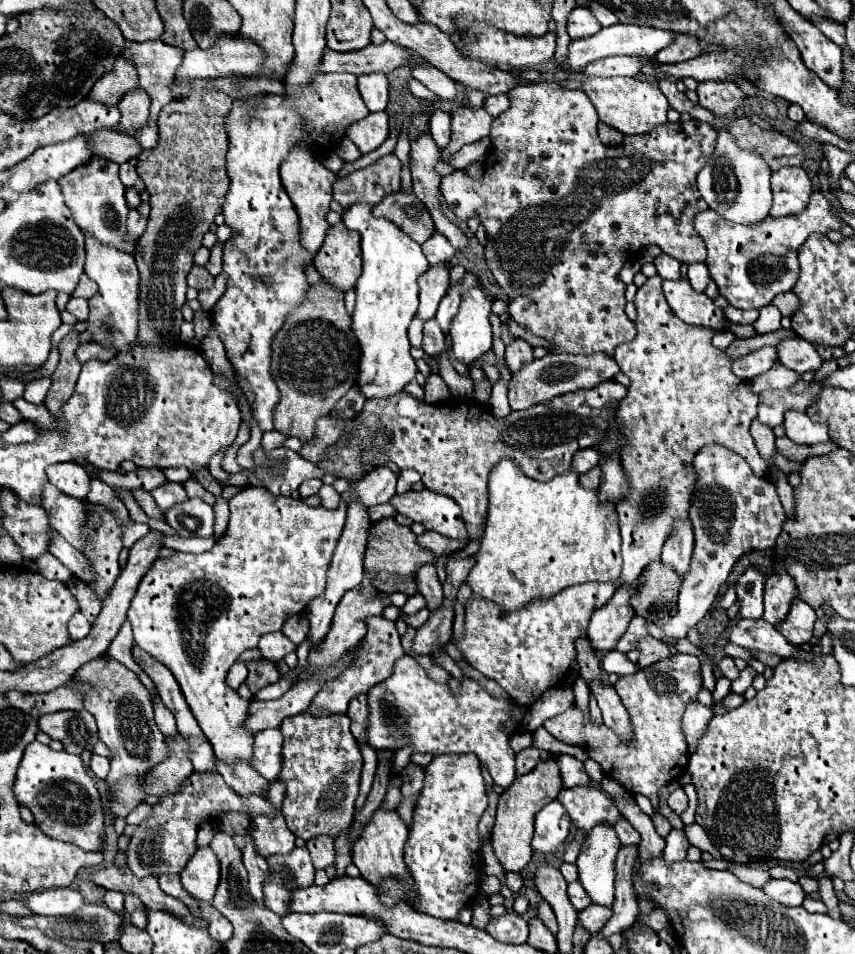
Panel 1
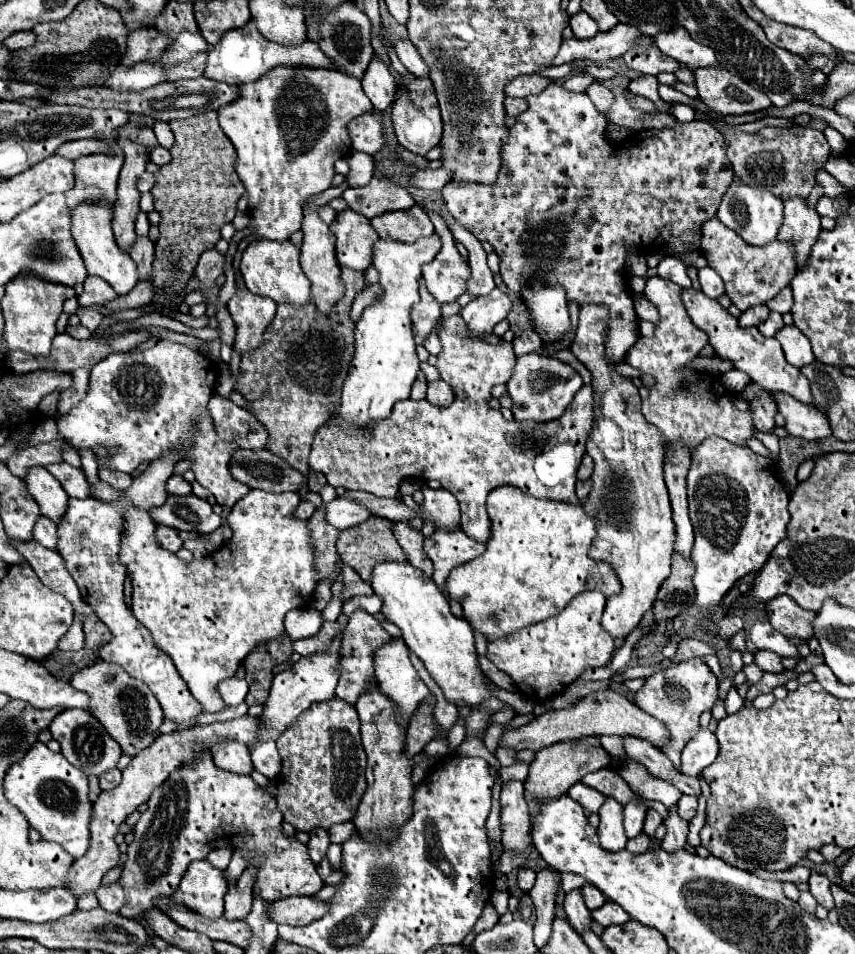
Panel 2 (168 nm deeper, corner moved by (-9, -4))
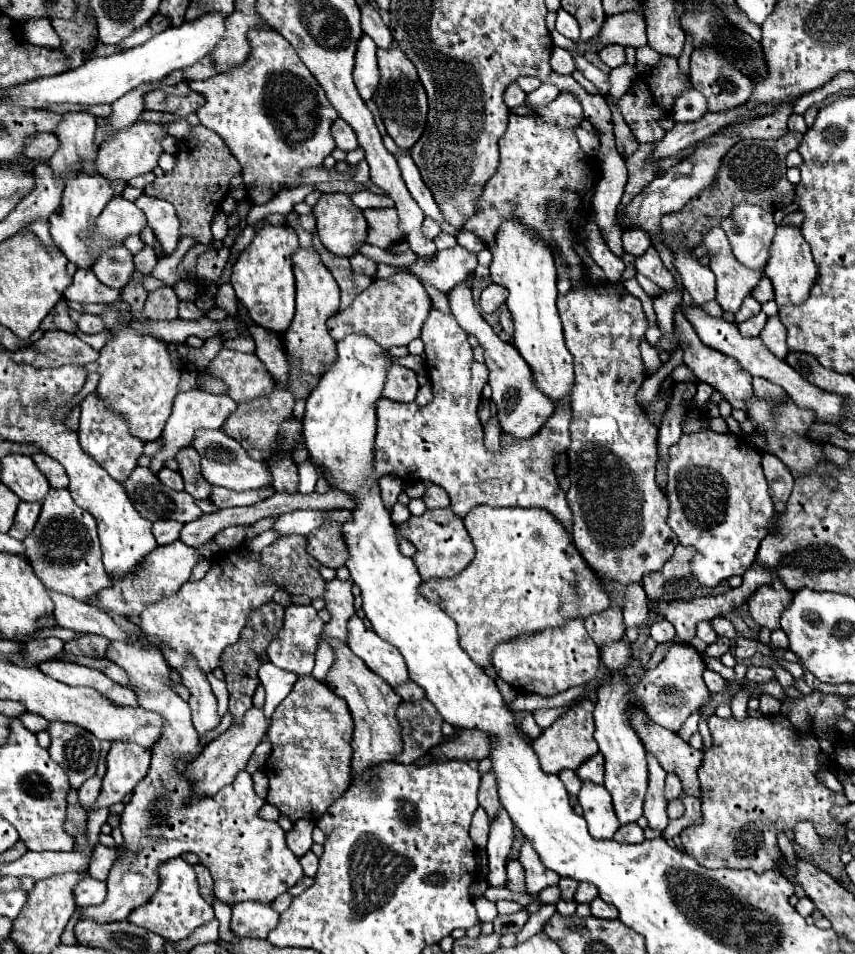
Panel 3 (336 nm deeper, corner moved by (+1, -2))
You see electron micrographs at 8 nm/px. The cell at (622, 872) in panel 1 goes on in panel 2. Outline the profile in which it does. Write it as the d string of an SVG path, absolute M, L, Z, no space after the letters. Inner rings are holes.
M640 833L638 837L634 837L634 839L628 839L628 845L626 845L626 849L628 849L630 853L644 853L644 851L648 849L648 845L650 845L650 839L648 839L648 835L646 835L646 833Z

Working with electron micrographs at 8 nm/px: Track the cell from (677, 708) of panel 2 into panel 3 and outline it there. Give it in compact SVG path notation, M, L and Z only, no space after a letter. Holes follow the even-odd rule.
M686 643L674 645L656 669L648 669L644 673L644 677L636 685L632 685L632 691L638 697L636 703L642 703L644 713L654 723L678 733L682 729L684 721L688 719L688 715L692 711L702 709L708 703L710 691L702 679L704 669L706 669L706 665L702 661L702 655L694 647L690 647Z

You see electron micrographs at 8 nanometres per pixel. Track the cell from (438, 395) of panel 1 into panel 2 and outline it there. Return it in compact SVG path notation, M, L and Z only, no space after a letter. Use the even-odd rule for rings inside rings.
M436 381L436 383L430 383L430 385L428 385L428 395L426 395L426 399L428 399L432 405L448 407L448 405L454 401L454 393L452 393L452 389L450 389L448 383Z

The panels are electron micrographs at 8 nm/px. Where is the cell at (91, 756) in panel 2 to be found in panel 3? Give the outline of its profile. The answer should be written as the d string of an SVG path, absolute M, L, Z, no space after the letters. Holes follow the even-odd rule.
M50 721L46 731L52 737L48 747L50 757L68 773L70 785L78 789L88 777L96 773L100 739L96 739L86 729L68 725L64 721Z

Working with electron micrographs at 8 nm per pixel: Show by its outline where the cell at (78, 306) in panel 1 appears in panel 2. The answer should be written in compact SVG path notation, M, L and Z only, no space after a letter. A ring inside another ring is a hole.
M82 309L82 311L78 313L78 317L80 317L80 323L82 323L86 329L90 329L92 333L98 331L98 327L100 327L100 323L102 323L102 315L100 315L98 311L94 311L94 309Z

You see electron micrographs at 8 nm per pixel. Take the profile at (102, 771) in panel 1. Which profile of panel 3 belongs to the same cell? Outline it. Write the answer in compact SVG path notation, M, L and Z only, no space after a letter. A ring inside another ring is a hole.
M94 775L78 789L78 799L84 809L88 809L92 805L92 801L96 801L96 797L100 793L100 785L102 785L102 779L98 775Z

